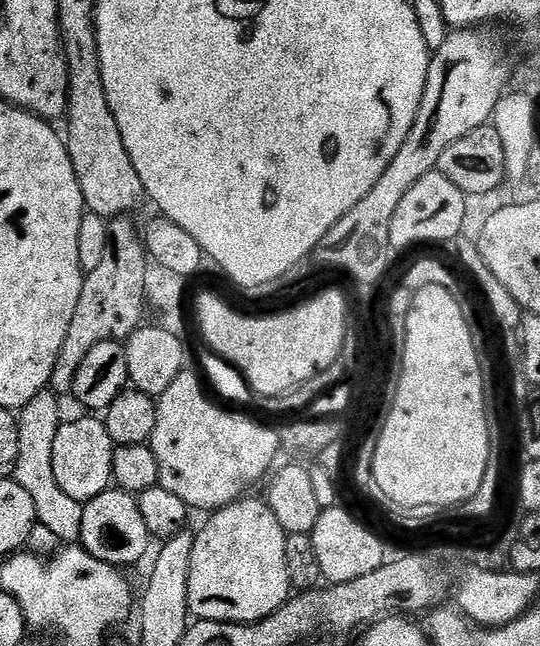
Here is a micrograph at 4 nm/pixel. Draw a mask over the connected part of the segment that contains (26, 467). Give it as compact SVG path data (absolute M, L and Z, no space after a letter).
M45 390L36 395L25 408L19 409L18 462L14 479L20 483L22 490L30 494L30 498L34 498L37 521L46 526L51 533L56 534L61 542L76 542L79 541L82 530L84 504L68 498L54 480L52 459L54 436L58 434L61 426L57 401L55 392Z

